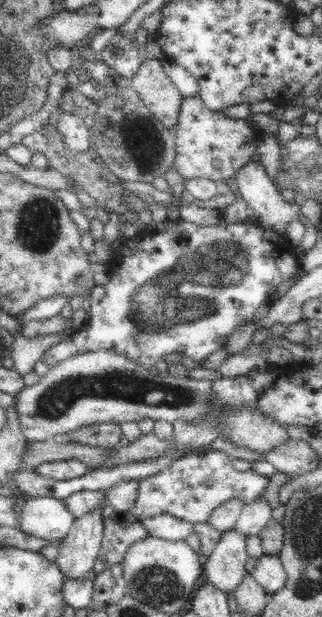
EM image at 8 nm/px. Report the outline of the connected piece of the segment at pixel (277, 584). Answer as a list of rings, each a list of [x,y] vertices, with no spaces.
[[[264,554],[257,559],[255,568],[251,571],[253,577],[267,594],[281,592],[286,585],[287,572],[280,556]]]

